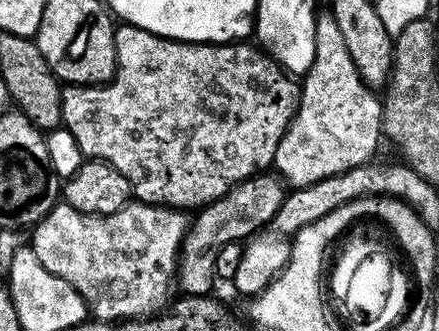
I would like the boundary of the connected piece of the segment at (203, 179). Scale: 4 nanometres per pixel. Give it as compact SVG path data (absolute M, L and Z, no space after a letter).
M119 23L114 30L114 49L118 55L114 77L97 86L63 87L61 127L70 131L69 139L76 142L83 157L109 164L123 175L130 183L130 191L135 201L181 210L204 209L207 204L214 203L221 196L228 194L230 188L245 182L251 176L265 173L273 165L276 150L294 121L294 111L298 109L299 81L287 72L275 57L274 61L261 47L253 48L246 43L250 42L193 44L190 41L168 40L165 36L154 36L148 30L137 28L135 24Z

